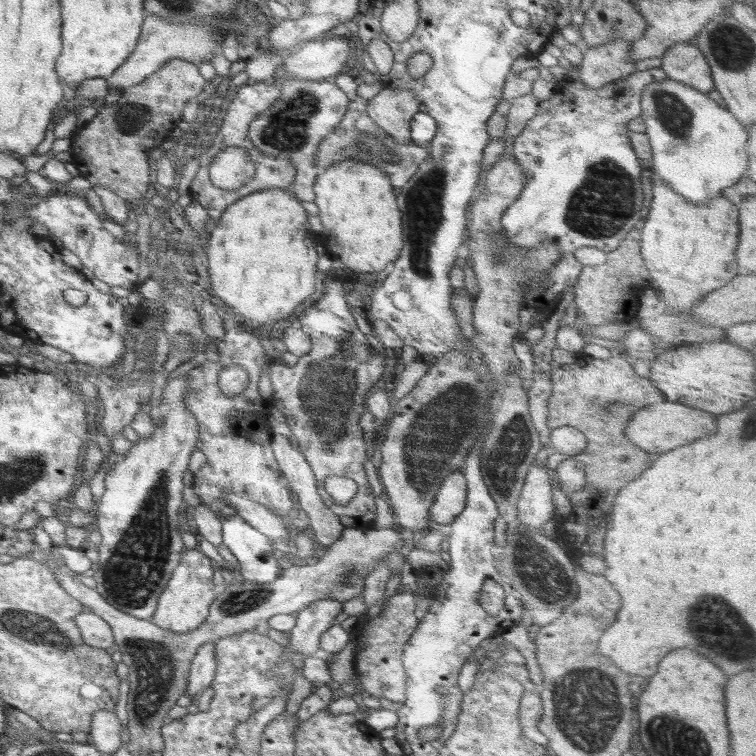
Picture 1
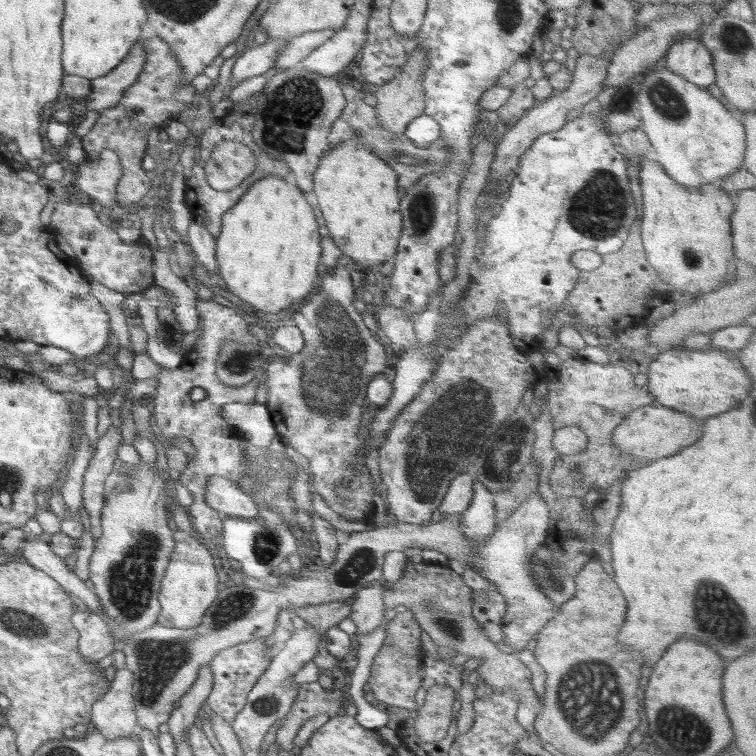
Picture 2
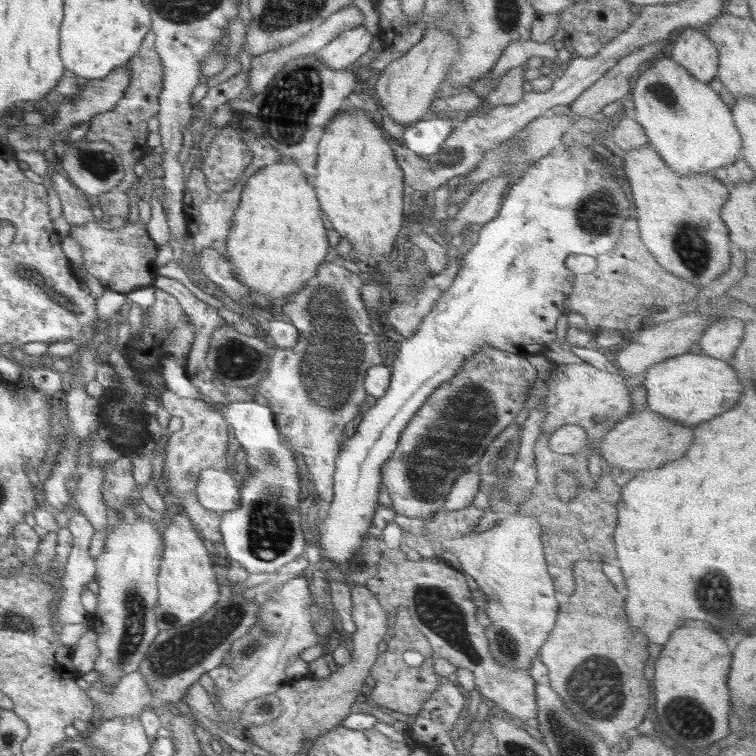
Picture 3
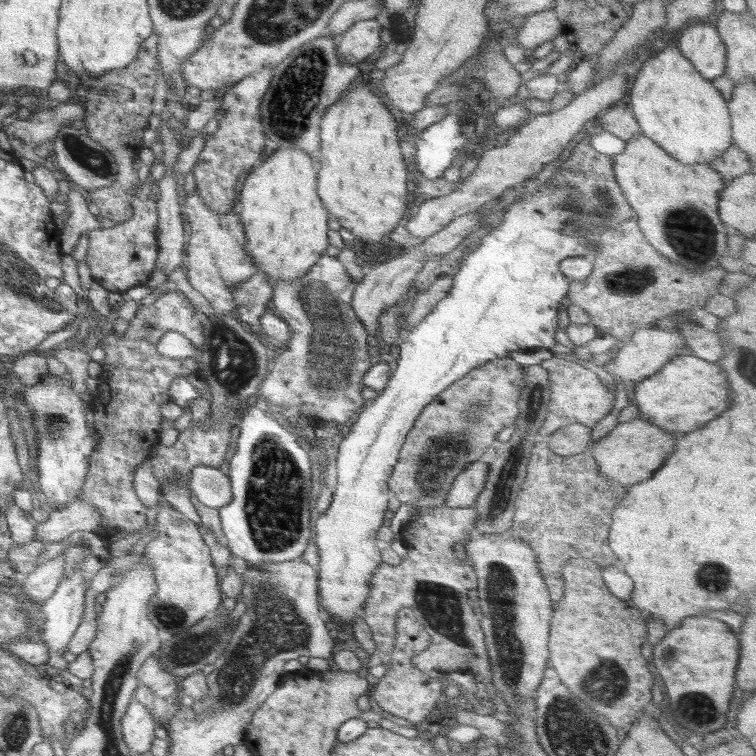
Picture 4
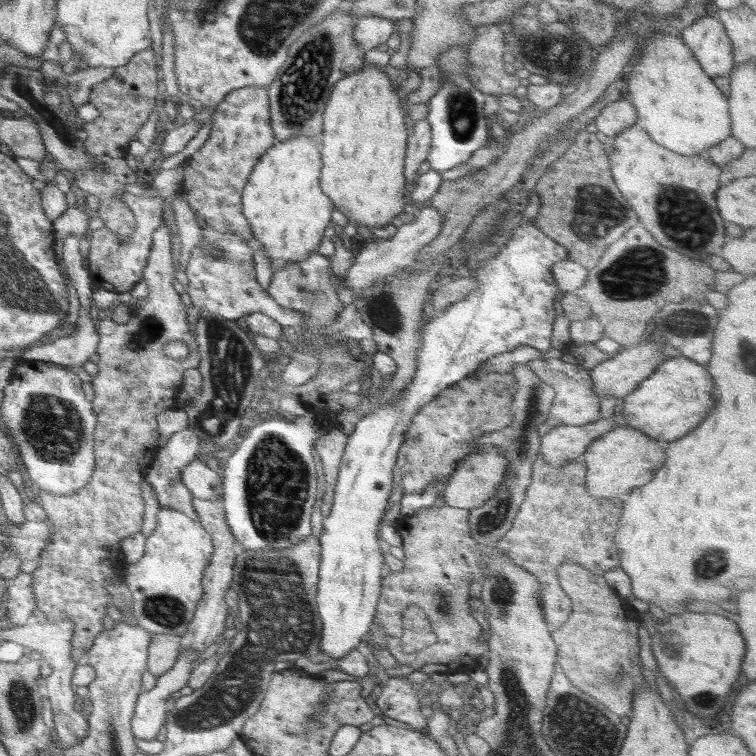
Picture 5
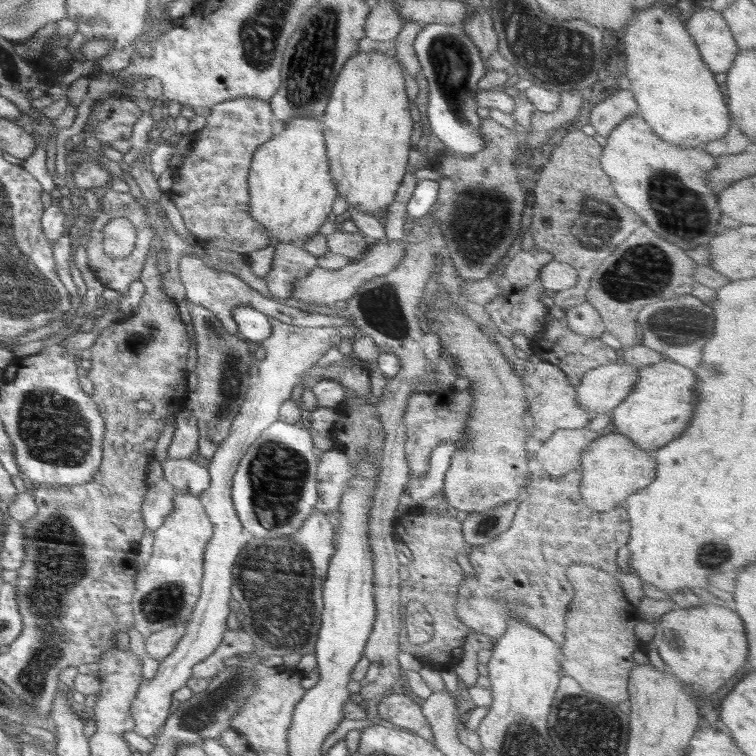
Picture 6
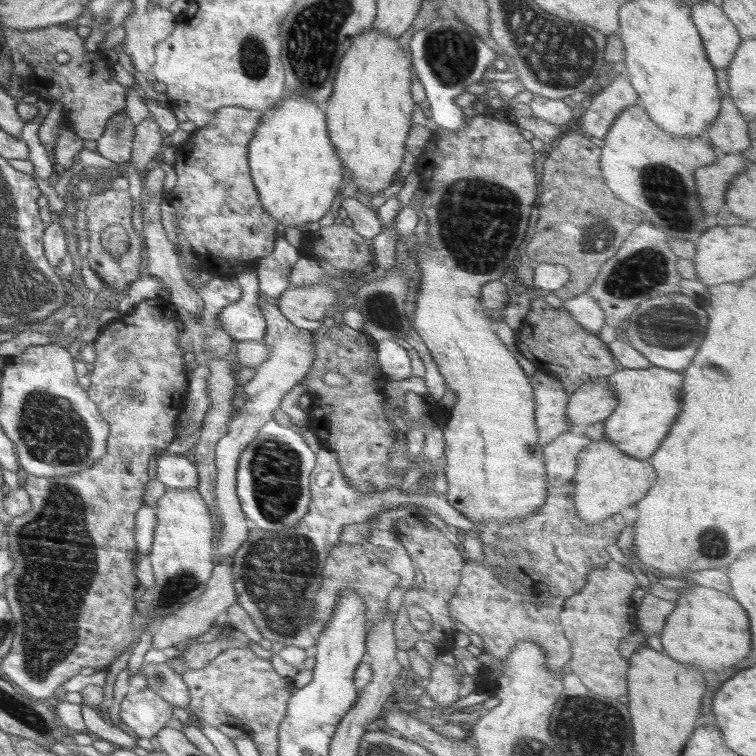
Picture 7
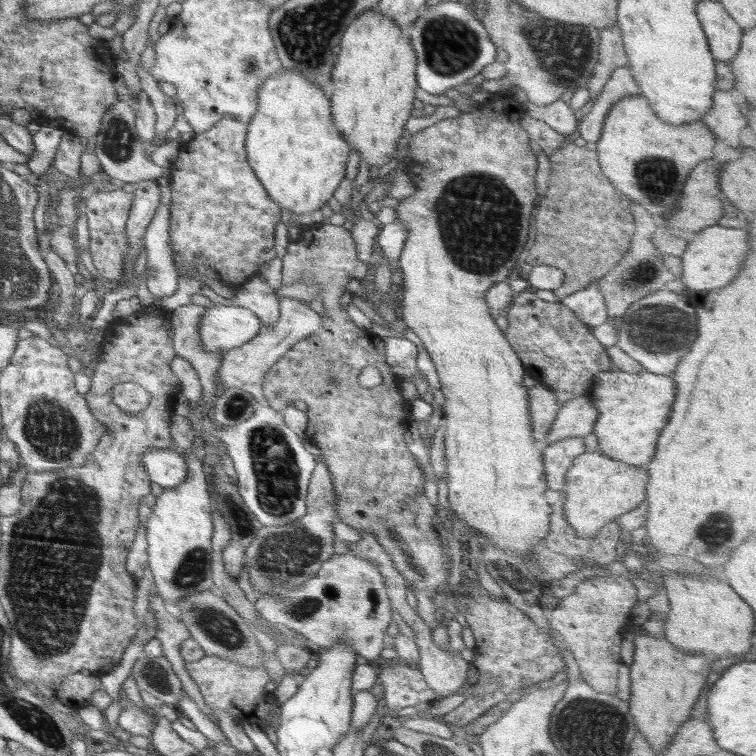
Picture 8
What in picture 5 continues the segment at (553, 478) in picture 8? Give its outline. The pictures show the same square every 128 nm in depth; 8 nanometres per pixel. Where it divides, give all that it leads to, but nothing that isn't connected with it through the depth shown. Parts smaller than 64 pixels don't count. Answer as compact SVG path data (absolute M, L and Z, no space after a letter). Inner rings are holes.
M614 417L602 418L599 421L580 426L564 425L556 427L541 437L539 452L542 453L542 458L546 463L552 465L552 467L560 467L572 459L580 459L581 454L588 448L590 442L594 442L600 436L615 428L616 421L614 421Z

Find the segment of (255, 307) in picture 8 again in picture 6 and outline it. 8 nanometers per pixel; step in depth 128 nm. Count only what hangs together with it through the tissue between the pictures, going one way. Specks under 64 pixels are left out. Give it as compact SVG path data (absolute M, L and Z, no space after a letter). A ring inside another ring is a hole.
M272 317L268 319L272 323L272 334L260 342L260 346L266 349L266 356L257 363L259 368L257 379L253 380L246 392L240 413L232 422L232 432L218 446L217 452L211 458L209 468L207 468L211 478L210 486L197 496L200 506L204 508L204 514L208 516L213 528L211 539L205 550L200 598L186 624L185 636L178 642L175 650L166 659L159 662L157 674L151 680L143 680L136 698L132 700L130 708L132 717L134 717L132 730L146 739L154 736L156 730L164 726L168 715L173 711L172 694L188 683L194 666L216 650L224 634L229 630L227 618L232 614L229 606L232 599L230 592L232 568L238 553L248 542L246 540L248 535L238 520L231 496L232 481L240 459L260 434L279 419L280 406L291 398L294 385L298 383L300 375L316 364L332 346L339 346L340 338L352 338L352 336L360 336L364 333L354 325L312 328L284 324Z

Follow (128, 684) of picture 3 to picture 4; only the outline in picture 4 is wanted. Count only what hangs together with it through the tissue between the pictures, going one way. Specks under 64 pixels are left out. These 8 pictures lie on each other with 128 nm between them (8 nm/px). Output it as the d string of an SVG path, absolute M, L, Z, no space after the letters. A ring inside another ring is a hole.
M157 652L145 660L143 666L137 671L138 687L147 687L156 698L176 700L180 694L176 682L159 662Z

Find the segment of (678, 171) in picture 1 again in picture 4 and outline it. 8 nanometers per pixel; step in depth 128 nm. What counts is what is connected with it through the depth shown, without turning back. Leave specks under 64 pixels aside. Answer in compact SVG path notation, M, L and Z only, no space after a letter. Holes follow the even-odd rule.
M666 47L656 56L644 60L640 70L635 73L632 90L625 102L633 110L642 135L652 139L669 156L682 164L709 164L714 158L723 156L724 152L733 146L727 101L712 81L706 80L688 58L682 56L678 47Z

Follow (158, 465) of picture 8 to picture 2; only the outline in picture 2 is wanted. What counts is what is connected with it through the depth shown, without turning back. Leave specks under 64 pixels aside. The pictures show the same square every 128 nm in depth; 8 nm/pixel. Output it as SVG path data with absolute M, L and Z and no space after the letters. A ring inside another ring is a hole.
M210 476L204 494L206 505L224 517L258 518L258 507L237 483L224 476Z

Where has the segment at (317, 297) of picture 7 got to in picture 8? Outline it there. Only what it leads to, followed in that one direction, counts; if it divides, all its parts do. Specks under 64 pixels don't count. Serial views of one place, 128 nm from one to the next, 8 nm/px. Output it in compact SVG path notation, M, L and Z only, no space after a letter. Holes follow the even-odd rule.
M282 297L279 299L279 310L280 316L275 324L264 326L250 341L230 349L223 355L222 364L216 374L218 394L228 388L241 388L252 394L260 406L269 407L262 388L265 374L296 343L321 329L321 316L310 309L306 301Z

